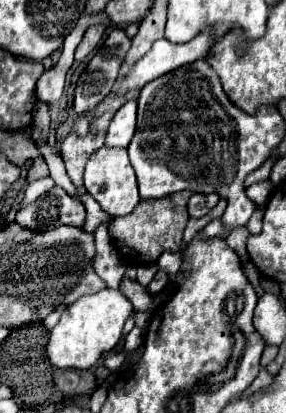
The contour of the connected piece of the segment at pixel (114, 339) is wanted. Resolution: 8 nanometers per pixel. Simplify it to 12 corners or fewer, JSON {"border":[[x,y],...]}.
{"border":[[119,290],[73,302],[51,330],[55,368],[91,368],[133,304]]}

